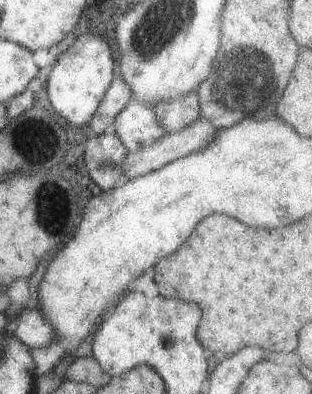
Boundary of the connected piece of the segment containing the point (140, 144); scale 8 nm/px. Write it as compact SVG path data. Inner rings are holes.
M133 100L117 114L111 130L128 152L143 150L167 134L156 122L154 108Z

